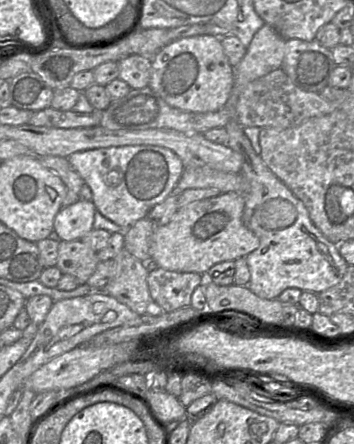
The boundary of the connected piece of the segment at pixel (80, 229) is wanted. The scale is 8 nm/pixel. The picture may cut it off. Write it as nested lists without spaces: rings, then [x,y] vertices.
[[[78,200],[63,207],[54,218],[54,231],[61,241],[80,240],[93,229],[95,205],[92,201]]]

